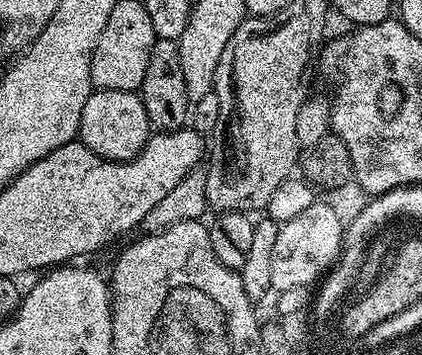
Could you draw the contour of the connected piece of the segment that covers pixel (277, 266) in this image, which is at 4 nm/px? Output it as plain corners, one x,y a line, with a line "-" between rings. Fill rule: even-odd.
320,202
306,206
306,210
298,214
298,218
290,218
290,222
280,225
274,251
270,253
272,292
279,294
282,290
291,290
294,286
313,287
339,258
345,225
345,221
340,221
339,214
330,205

